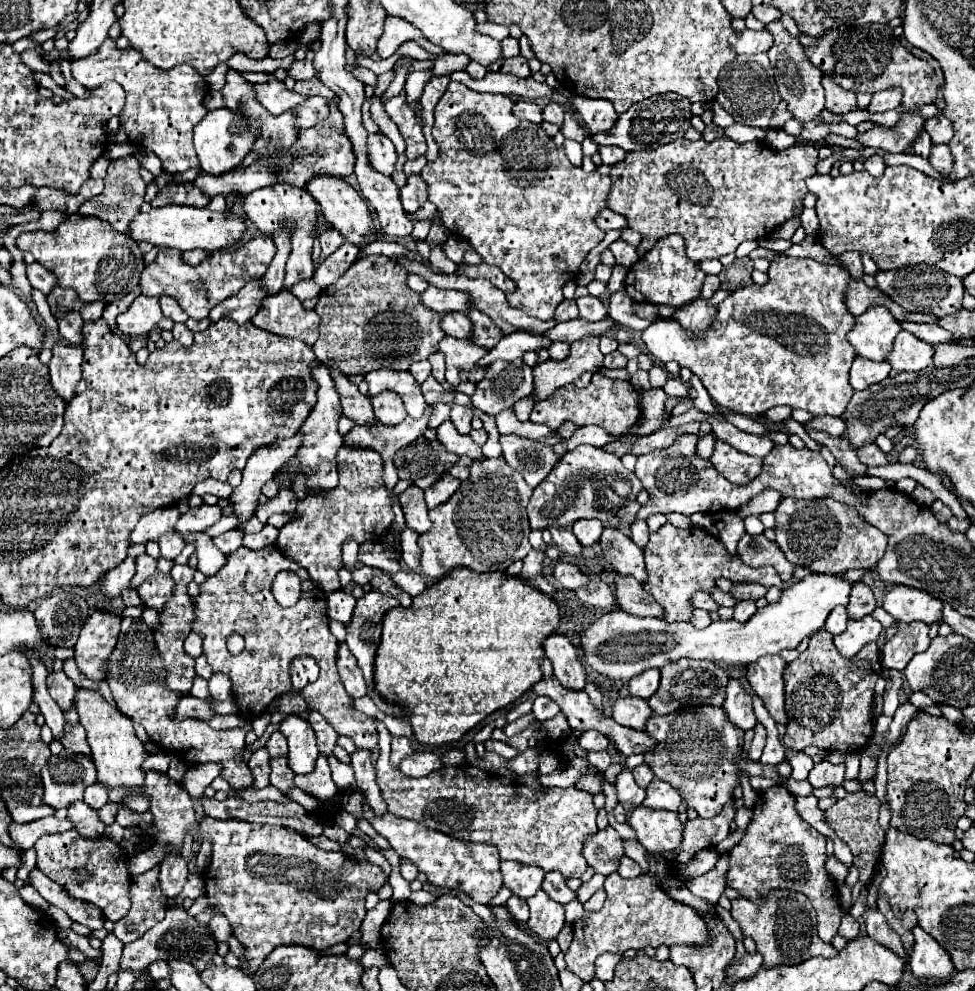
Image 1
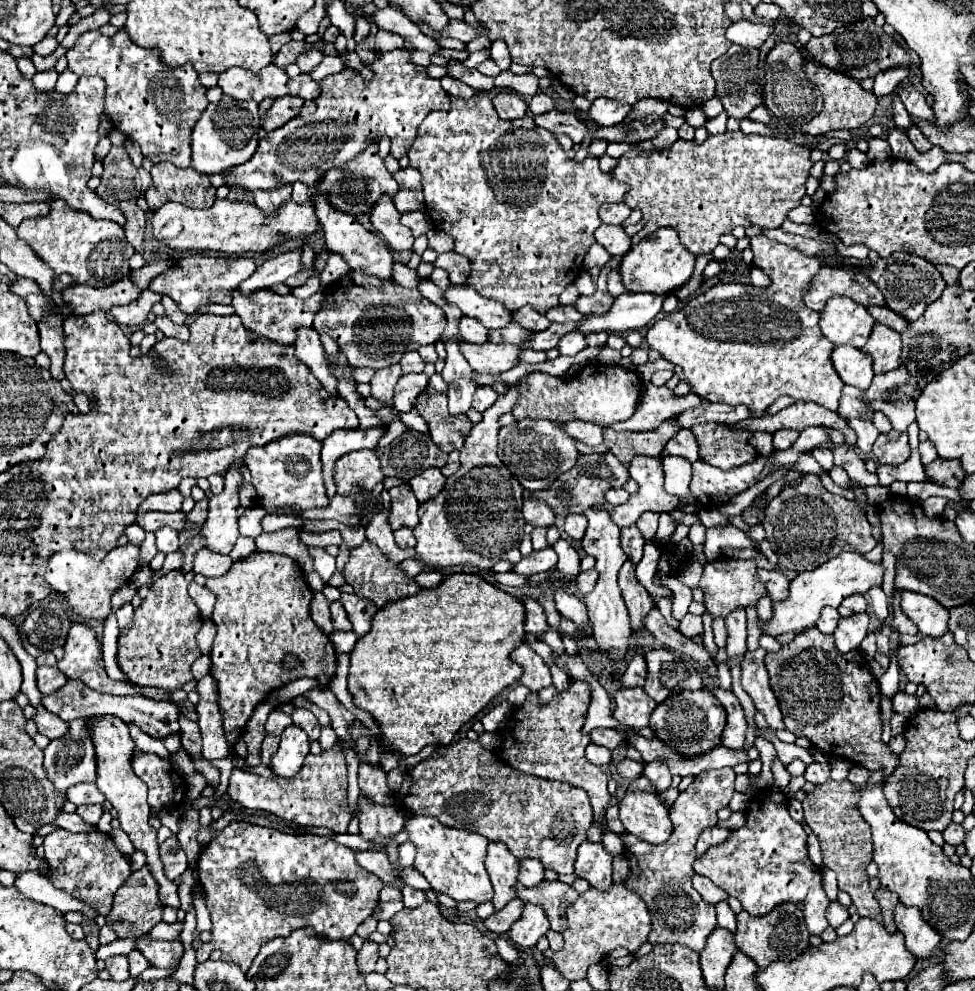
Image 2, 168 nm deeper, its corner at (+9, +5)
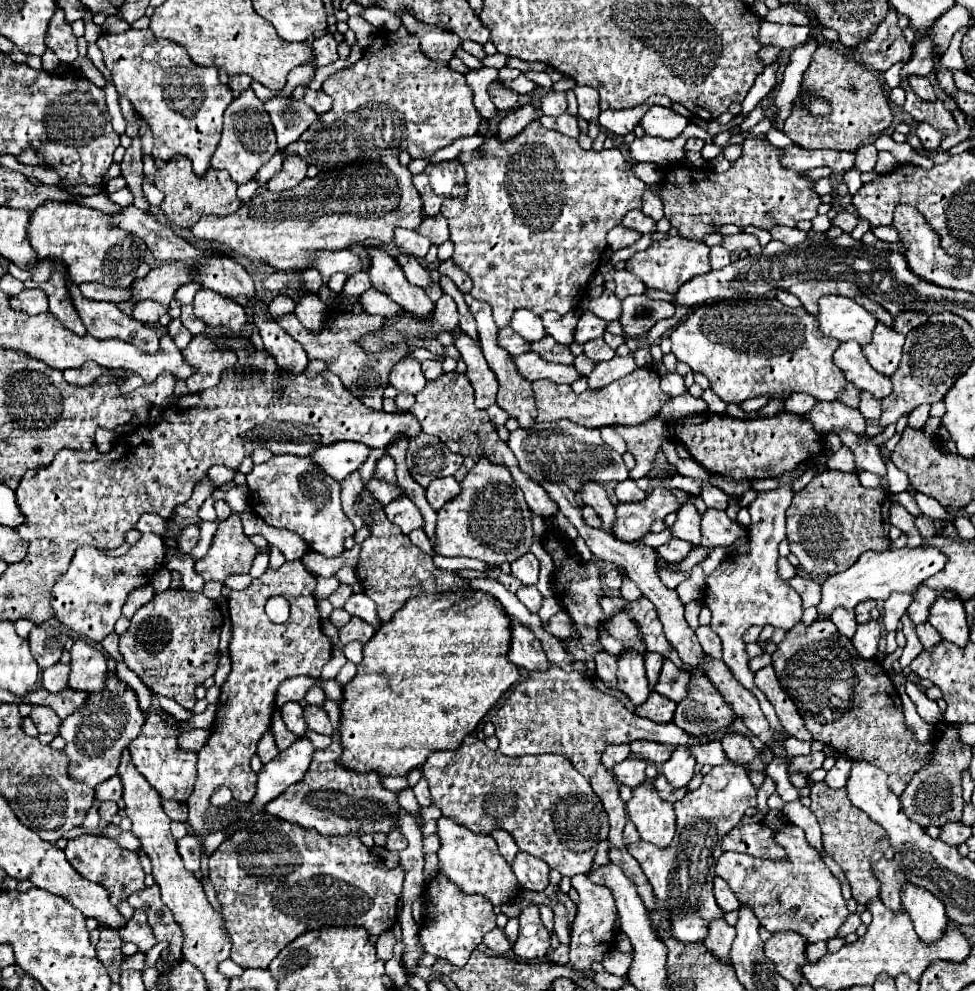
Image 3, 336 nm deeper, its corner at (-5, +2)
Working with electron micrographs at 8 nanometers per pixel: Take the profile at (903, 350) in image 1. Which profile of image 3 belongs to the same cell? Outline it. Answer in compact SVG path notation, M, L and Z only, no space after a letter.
M877 324L873 330L873 340L863 346L863 354L877 372L891 376L899 366L903 342L905 342L903 334L893 332L889 326Z

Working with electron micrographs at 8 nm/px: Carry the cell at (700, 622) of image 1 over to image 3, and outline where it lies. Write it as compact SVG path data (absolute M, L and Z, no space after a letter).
M699 626L695 630L695 634L697 634L697 640L707 656L721 658L721 640L719 640L719 636L715 636L711 626Z

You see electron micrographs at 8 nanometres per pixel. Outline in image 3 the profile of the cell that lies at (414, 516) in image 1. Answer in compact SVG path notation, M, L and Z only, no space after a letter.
M401 496L401 498L393 500L391 504L387 504L385 514L405 534L409 534L411 530L423 526L423 516L421 516L419 508L415 508L415 504L411 500L407 500L407 496Z

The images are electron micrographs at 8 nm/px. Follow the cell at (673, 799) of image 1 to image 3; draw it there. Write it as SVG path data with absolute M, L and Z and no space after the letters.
M677 746L673 756L661 766L661 774L675 786L683 788L695 774L695 756L687 746Z

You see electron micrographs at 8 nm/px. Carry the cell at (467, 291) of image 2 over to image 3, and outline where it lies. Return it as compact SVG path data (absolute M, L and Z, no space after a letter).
M529 310L515 312L513 318L511 318L511 328L515 332L519 332L519 336L523 336L525 340L531 340L531 342L541 340L541 338L547 336L545 326L541 322L541 316L537 316L537 314L529 312Z

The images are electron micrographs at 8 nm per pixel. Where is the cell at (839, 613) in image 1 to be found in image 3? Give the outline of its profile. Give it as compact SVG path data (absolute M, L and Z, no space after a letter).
M835 608L831 614L833 624L839 628L839 632L847 638L853 638L855 630L857 630L857 620L855 620L855 612L849 608Z

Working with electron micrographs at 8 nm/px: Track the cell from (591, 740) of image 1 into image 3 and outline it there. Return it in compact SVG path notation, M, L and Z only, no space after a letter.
M635 740L629 744L631 752L637 754L643 760L655 762L655 764L663 764L665 760L669 760L673 748L665 746L665 744L657 744L657 742L647 742L647 740Z

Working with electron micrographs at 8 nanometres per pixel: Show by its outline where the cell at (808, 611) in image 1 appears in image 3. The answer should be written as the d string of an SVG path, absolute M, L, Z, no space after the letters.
M903 546L897 550L885 550L885 552L863 552L851 568L847 568L845 572L839 572L837 576L829 576L823 582L823 600L819 602L817 610L821 616L829 616L837 606L855 608L859 602L869 600L869 598L871 600L887 600L891 592L915 592L927 578L937 574L939 568L943 568L945 564L947 564L947 556L935 546L917 546L917 548Z

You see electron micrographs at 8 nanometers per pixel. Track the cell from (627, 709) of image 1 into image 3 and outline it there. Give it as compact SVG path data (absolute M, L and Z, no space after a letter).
M651 692L651 696L647 698L645 704L641 704L635 714L641 718L649 718L653 722L671 722L673 714L675 714L675 702L667 700L663 696L659 696L657 692Z

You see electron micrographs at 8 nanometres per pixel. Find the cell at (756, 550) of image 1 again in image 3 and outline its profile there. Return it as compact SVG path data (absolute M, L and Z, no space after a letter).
M707 508L701 514L701 542L699 542L699 546L729 548L737 538L743 538L745 534L747 534L747 530L741 524L731 522L723 510Z

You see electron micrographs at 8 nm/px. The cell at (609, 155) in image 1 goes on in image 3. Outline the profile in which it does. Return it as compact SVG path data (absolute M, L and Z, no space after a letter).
M643 134L641 138L635 138L629 144L631 158L637 162L655 162L659 166L673 166L677 160L685 156L683 144L687 140L687 134L681 134L673 140L663 138L651 138L649 134Z

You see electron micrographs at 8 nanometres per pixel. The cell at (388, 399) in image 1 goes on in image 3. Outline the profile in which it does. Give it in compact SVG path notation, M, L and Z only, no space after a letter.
M409 354L405 358L401 358L389 376L389 384L397 390L397 392L409 392L409 394L417 394L425 388L425 376L421 372L421 364L411 358Z

